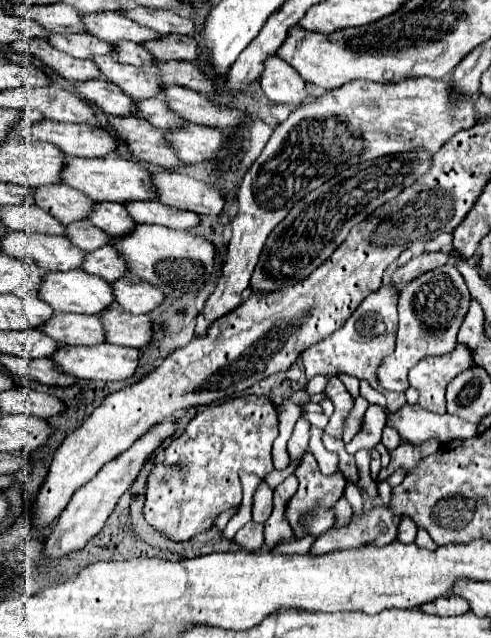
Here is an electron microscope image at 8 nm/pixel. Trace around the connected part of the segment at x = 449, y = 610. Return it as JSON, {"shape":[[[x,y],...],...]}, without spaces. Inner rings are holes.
{"shape":[[[440,597],[434,599],[432,603],[422,603],[420,609],[424,613],[440,613],[440,615],[462,615],[466,613],[470,607],[462,597]]]}

